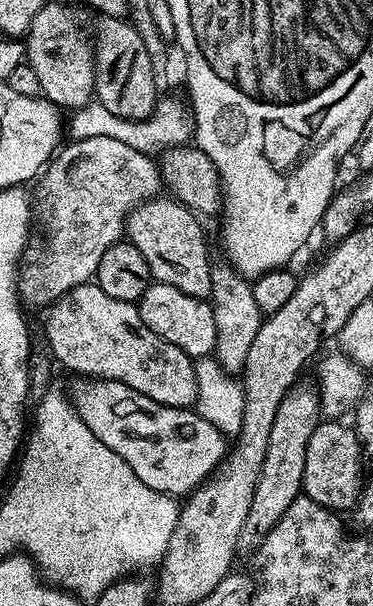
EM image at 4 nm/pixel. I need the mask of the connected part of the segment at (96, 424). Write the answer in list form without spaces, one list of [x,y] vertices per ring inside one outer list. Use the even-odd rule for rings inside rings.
[[[79,377],[74,387],[69,387],[68,397],[70,403],[76,408],[80,420],[88,424],[92,436],[100,440],[100,444],[108,444],[148,488],[161,494],[171,496],[189,496],[192,491],[202,485],[222,463],[228,453],[228,438],[222,431],[217,430],[208,420],[204,420],[193,409],[172,408],[152,400],[152,396],[144,396],[144,392],[136,392],[136,388],[128,388],[128,384],[116,380],[103,378]]]

